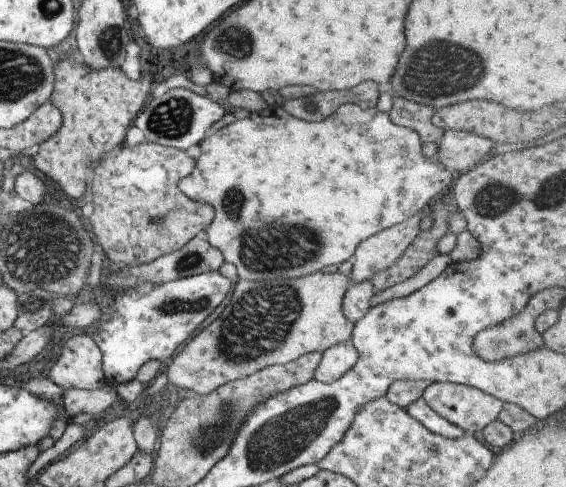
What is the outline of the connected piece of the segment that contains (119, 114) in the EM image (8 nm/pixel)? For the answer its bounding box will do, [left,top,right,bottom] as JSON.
[32,57,152,198]

